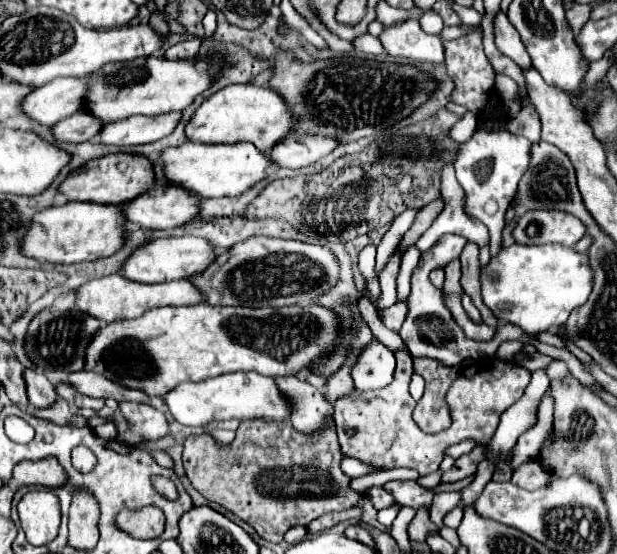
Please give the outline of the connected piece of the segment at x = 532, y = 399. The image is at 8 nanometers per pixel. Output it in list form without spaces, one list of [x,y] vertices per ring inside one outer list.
[[[543,369],[535,371],[523,397],[501,415],[501,423],[487,445],[489,451],[487,459],[491,463],[497,465],[503,459],[507,459],[511,447],[517,443],[517,437],[535,425],[539,401],[547,391],[547,387],[549,387],[549,377],[545,375],[545,371]]]

